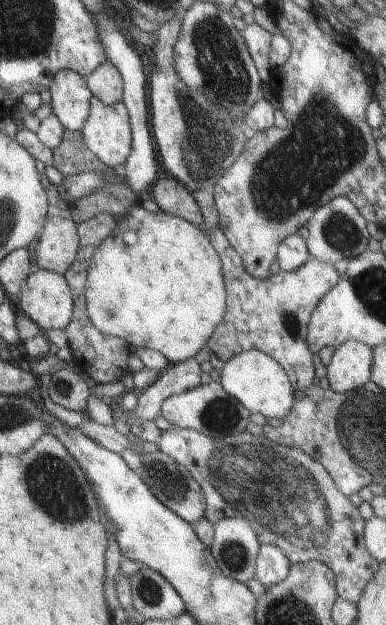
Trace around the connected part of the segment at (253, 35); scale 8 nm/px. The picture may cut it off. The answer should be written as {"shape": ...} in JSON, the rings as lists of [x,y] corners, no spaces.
{"shape":[[[256,22],[247,23],[245,30],[242,30],[242,34],[241,38],[245,41],[255,66],[257,66],[260,79],[262,82],[268,83],[270,72],[272,71],[272,68],[269,66],[271,34]]]}

